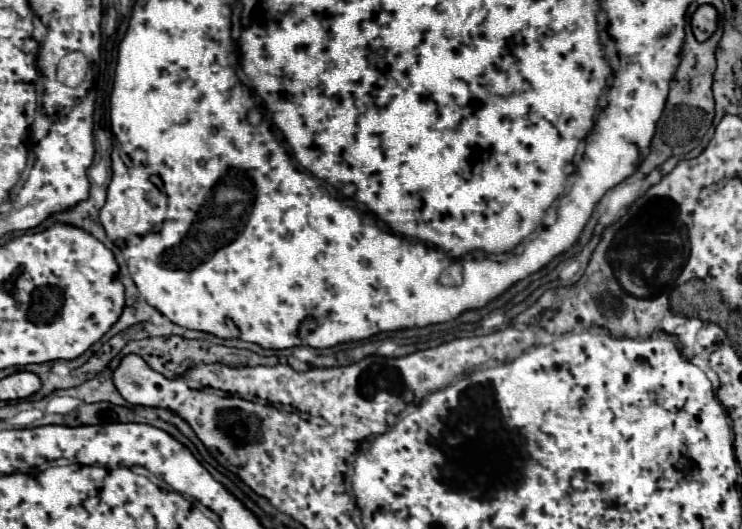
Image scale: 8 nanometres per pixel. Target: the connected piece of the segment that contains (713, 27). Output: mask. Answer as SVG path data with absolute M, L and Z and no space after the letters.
M701 5L691 17L691 29L697 41L707 41L717 31L719 13L713 5Z

